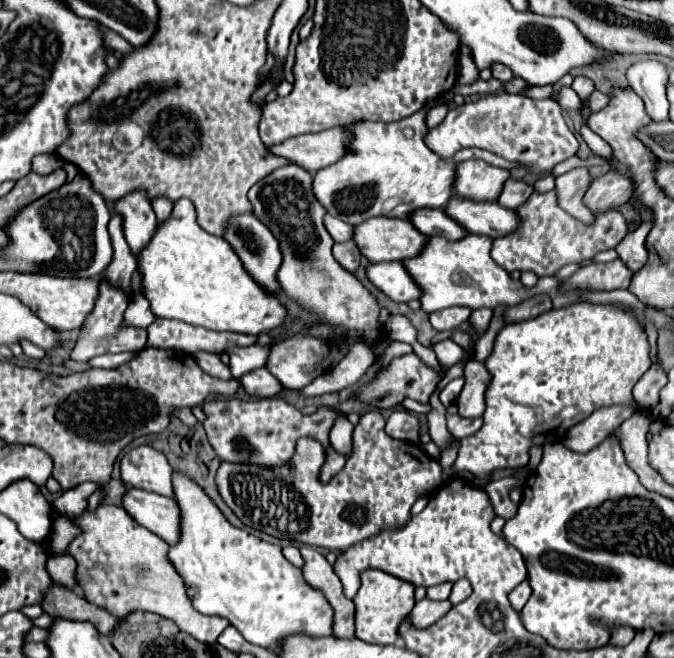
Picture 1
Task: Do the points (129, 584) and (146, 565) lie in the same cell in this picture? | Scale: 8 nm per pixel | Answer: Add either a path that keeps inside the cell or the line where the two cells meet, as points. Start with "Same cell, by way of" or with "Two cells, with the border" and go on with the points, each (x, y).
Same cell, by way of (133, 572)

